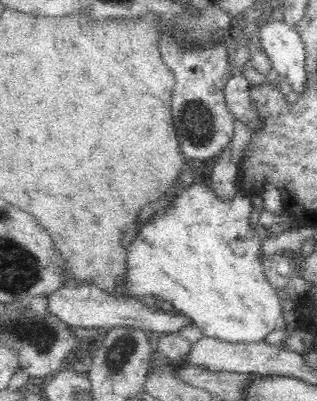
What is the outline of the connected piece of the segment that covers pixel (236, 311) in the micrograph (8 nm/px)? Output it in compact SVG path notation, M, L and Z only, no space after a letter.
M204 184L189 185L176 193L175 202L159 216L153 216L151 220L145 220L141 226L137 226L137 236L133 238L133 242L127 246L126 263L124 274L121 282L115 285L113 293L119 297L136 297L142 299L145 294L153 294L159 299L170 302L174 309L179 310L179 314L185 315L193 319L194 324L200 328L203 336L223 339L229 342L259 342L264 341L266 336L273 330L280 328L283 322L282 317L282 299L277 295L277 287L274 287L267 279L262 267L262 261L259 260L261 252L262 240L255 229L254 213L259 206L258 201L249 195L246 191L237 191L228 199L221 198L217 191L212 187Z

